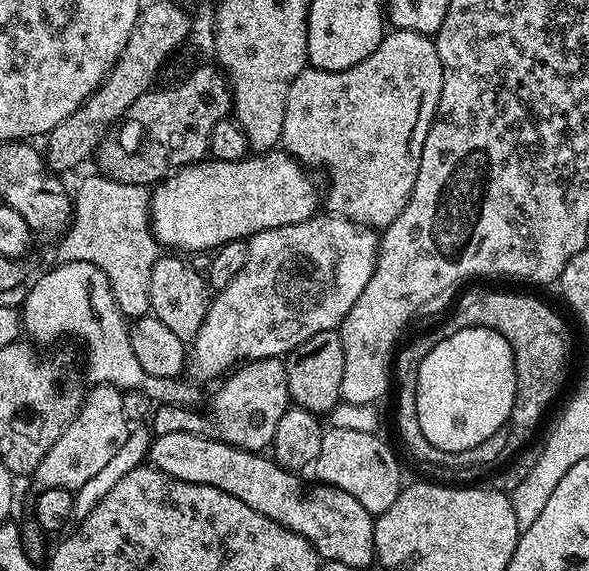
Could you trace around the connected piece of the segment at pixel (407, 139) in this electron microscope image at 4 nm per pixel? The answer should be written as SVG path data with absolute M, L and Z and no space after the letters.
M394 29L387 32L382 38L380 47L368 55L356 67L348 67L344 71L324 71L307 67L292 79L292 87L288 87L288 103L284 103L284 127L282 128L281 148L296 160L307 167L314 165L327 165L334 172L334 182L330 185L330 194L325 194L324 205L331 214L352 220L356 224L365 225L375 231L384 231L404 211L404 207L410 201L412 191L416 187L416 175L420 171L420 155L424 151L424 139L428 139L428 131L434 122L436 107L440 103L440 91L442 90L442 68L440 67L440 55L434 46L433 36L407 29Z

